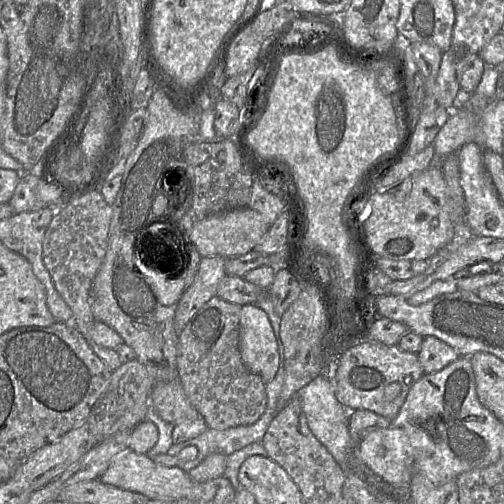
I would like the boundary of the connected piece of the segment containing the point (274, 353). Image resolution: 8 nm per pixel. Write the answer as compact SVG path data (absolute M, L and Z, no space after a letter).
M255 304L241 307L239 352L246 368L265 383L275 377L279 367L277 341L268 315Z

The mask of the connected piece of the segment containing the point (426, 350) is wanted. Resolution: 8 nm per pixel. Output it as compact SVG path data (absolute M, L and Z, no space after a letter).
M426 336L423 338L417 357L424 373L431 374L454 362L460 355L440 339L434 336Z

